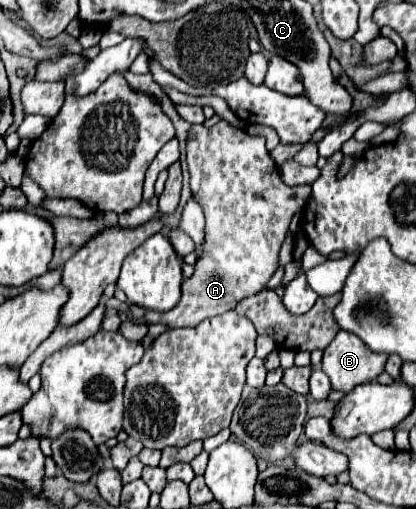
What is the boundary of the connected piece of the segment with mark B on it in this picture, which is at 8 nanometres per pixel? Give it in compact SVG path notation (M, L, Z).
M339 330L323 350L321 370L329 376L333 390L347 394L355 386L375 380L385 370L385 362L387 354L377 354L355 338L355 334Z

